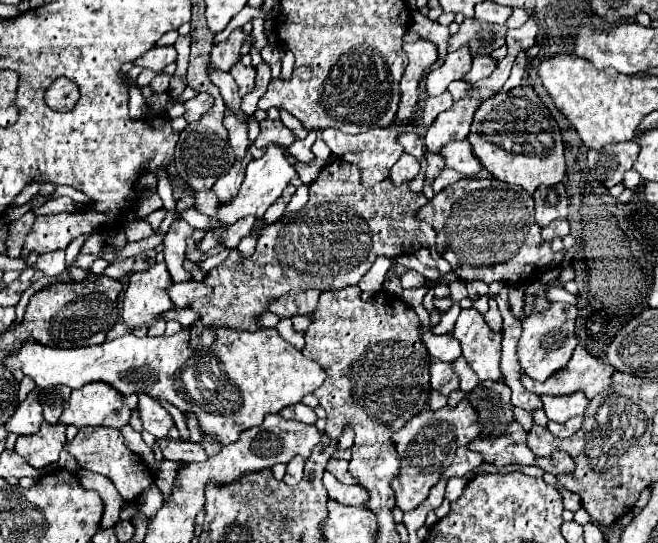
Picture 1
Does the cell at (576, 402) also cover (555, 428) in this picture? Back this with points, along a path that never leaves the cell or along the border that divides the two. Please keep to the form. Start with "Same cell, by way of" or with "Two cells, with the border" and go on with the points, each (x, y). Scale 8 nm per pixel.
Two cells, with the border (549, 420), (554, 422), (565, 422), (569, 419), (572, 419), (573, 417), (576, 417), (577, 415), (584, 415)

